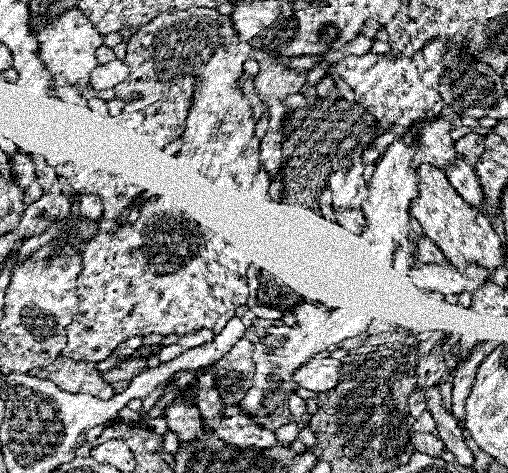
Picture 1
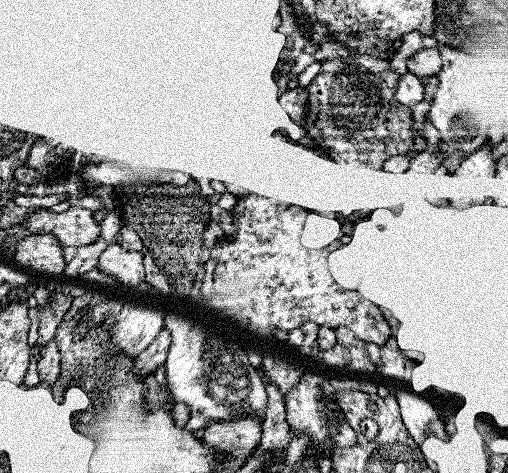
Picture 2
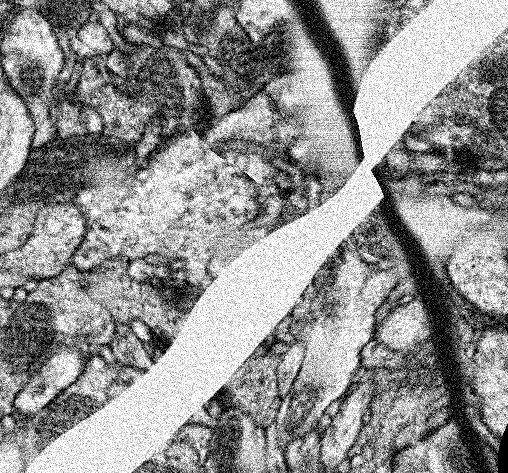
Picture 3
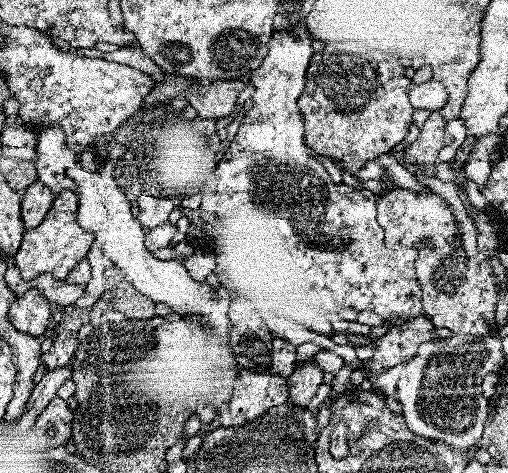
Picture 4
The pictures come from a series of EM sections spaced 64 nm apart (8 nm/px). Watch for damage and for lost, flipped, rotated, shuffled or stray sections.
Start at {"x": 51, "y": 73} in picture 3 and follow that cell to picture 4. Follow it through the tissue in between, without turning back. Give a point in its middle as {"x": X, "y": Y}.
{"x": 453, "y": 51}

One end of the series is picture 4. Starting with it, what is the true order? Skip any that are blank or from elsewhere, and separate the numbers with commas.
4, 1, 2, 3

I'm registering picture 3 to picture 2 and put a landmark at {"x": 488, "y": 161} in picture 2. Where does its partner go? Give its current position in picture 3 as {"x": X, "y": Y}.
{"x": 2, "y": 109}

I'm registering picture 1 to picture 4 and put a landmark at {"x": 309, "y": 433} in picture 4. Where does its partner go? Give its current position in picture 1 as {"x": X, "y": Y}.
{"x": 175, "y": 461}

